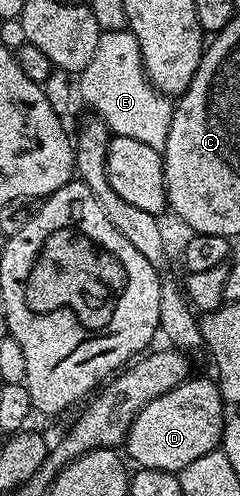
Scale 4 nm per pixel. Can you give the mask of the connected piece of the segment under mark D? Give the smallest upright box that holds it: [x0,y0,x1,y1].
[126,376,224,474]

